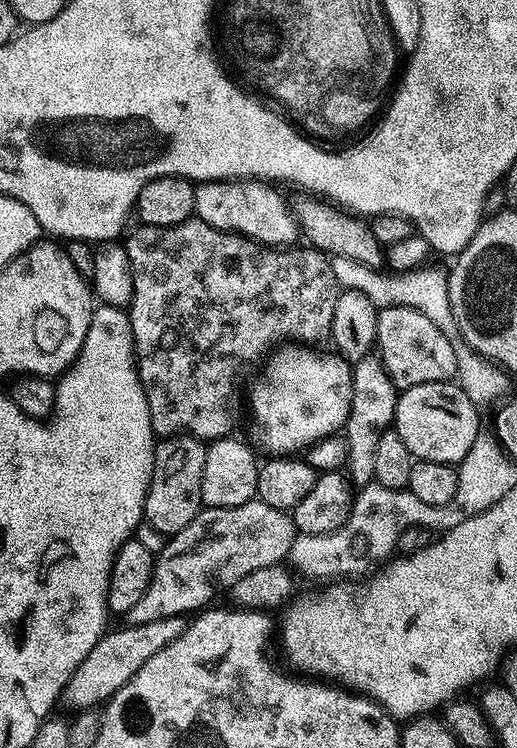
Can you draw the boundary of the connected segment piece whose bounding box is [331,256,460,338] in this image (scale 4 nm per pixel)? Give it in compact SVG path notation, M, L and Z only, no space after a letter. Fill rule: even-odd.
M345 256L331 257L332 269L336 283L344 290L358 290L370 298L370 302L376 304L377 309L382 308L417 308L442 334L450 338L459 337L458 322L454 322L454 314L450 306L450 294L448 293L448 272L425 266L414 272L401 272L399 274L387 274L383 271L362 266L362 262L354 262Z

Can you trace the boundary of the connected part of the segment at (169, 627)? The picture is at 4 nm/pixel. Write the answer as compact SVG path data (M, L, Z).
M171 616L158 618L158 622L142 622L123 627L117 632L105 631L94 650L90 650L90 654L82 662L82 666L74 670L67 687L70 696L72 692L73 709L96 708L107 702L119 688L130 682L130 678L134 678L134 674L138 674L138 670L142 670L146 662L150 662L150 658L154 658L154 654L158 654L158 650L183 634L186 620L184 616Z

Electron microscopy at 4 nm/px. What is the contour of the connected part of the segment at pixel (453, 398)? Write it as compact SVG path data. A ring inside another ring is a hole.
M443 380L426 382L422 386L405 388L396 398L394 430L406 442L406 450L416 460L459 465L481 435L477 401L471 400L459 383Z

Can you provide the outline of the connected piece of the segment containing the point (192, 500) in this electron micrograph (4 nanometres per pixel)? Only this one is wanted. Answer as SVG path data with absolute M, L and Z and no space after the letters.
M170 436L157 443L152 477L144 503L144 520L165 538L174 537L182 530L186 530L186 526L190 526L190 522L194 522L194 518L199 514L202 507L202 470L205 467L205 441L196 440L193 436Z

